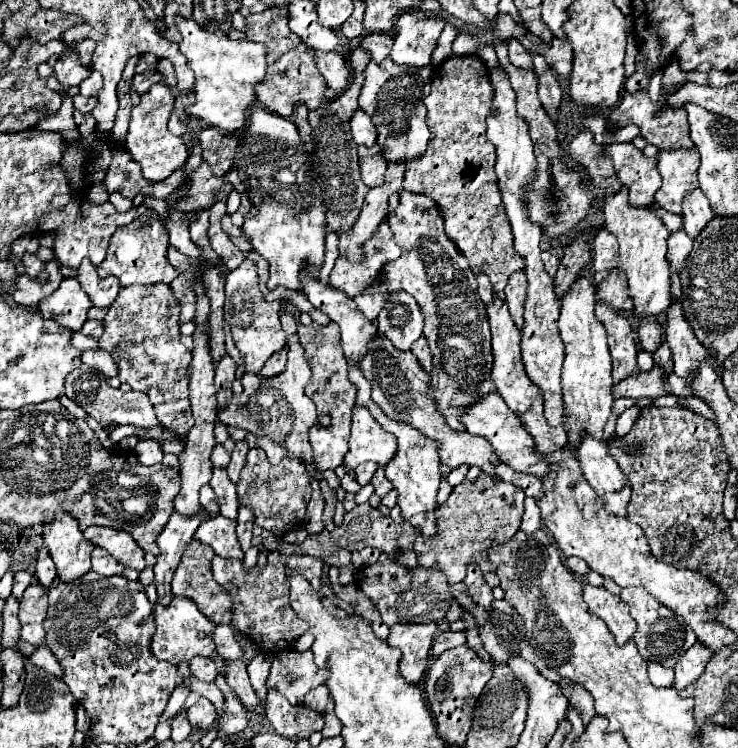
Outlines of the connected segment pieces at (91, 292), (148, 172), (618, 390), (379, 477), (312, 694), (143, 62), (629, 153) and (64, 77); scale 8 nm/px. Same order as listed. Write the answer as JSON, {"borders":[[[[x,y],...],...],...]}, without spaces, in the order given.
{"borders":[[[[85,259],[79,269],[77,269],[77,279],[81,283],[81,287],[85,289],[85,293],[89,295],[93,307],[111,307],[117,293],[119,293],[119,281],[117,277],[107,277],[107,279],[99,279],[97,269],[91,265],[89,259]]],[[[157,83],[157,85],[151,85],[149,93],[141,95],[139,105],[135,105],[131,111],[131,123],[129,123],[129,133],[125,137],[125,147],[129,149],[133,161],[141,165],[143,177],[147,177],[149,181],[163,181],[173,171],[183,167],[189,157],[187,145],[183,143],[183,139],[175,137],[167,129],[169,113],[173,109],[173,99],[175,99],[173,93],[163,83]]],[[[653,367],[649,373],[637,373],[633,377],[627,377],[625,381],[619,381],[611,387],[611,395],[615,399],[627,397],[627,399],[641,399],[641,397],[659,397],[669,393],[669,389],[663,385],[663,371],[659,367]]],[[[379,467],[379,469],[375,471],[371,485],[375,487],[375,493],[377,493],[379,497],[385,497],[385,495],[387,495],[387,493],[393,489],[393,485],[389,485],[389,479],[385,477],[385,471],[383,471],[383,467]]],[[[319,685],[319,687],[311,689],[311,691],[305,695],[305,701],[303,701],[303,705],[305,705],[307,709],[313,709],[313,711],[317,711],[317,713],[323,713],[325,707],[327,707],[327,703],[329,703],[329,691],[327,691],[325,685]]],[[[141,55],[139,61],[137,61],[137,69],[135,73],[141,73],[141,71],[147,71],[147,69],[153,69],[157,71],[157,65],[159,65],[159,57],[153,57],[153,55]]],[[[611,143],[603,147],[603,153],[613,161],[619,183],[629,189],[629,203],[649,205],[661,187],[655,159],[647,159],[633,143]]],[[[67,49],[65,53],[61,55],[53,55],[49,61],[49,67],[53,69],[53,75],[57,77],[57,81],[63,85],[63,87],[73,87],[73,85],[79,85],[85,77],[89,77],[89,69],[83,67],[77,59],[77,55]]]]}

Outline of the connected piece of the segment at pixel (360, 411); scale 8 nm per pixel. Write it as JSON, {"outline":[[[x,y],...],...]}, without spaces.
{"outline":[[[355,407],[351,421],[349,451],[343,459],[345,469],[355,471],[355,467],[367,461],[387,465],[395,451],[397,451],[395,437],[383,431],[381,425],[373,419],[373,415],[365,407]]]}

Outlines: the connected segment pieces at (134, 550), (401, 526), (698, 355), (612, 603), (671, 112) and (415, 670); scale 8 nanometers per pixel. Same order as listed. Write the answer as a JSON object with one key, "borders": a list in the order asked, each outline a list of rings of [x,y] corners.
{"borders":[[[[89,527],[83,531],[83,537],[101,549],[107,549],[113,559],[117,559],[125,567],[133,567],[137,571],[145,569],[143,549],[133,541],[129,533],[111,527]]],[[[321,479],[319,487],[323,491],[323,499],[325,499],[325,511],[323,511],[323,521],[325,521],[325,529],[331,533],[331,539],[335,541],[335,545],[347,549],[347,551],[361,551],[363,547],[373,547],[379,549],[383,553],[387,553],[389,557],[393,557],[393,561],[405,565],[405,567],[417,567],[417,555],[413,551],[413,543],[417,537],[417,527],[413,527],[409,521],[403,523],[393,523],[391,517],[383,515],[379,509],[373,509],[369,503],[357,505],[351,511],[345,513],[345,519],[341,525],[333,523],[333,511],[335,511],[335,503],[337,497],[335,493],[327,487],[327,483]]],[[[679,299],[673,301],[667,311],[665,333],[667,333],[667,345],[675,361],[675,375],[689,377],[697,369],[697,361],[705,359],[705,349],[695,339],[689,323],[685,321]]],[[[583,581],[583,601],[589,605],[591,613],[599,615],[607,623],[617,639],[617,645],[623,645],[633,637],[635,621],[629,615],[629,605],[617,595],[609,593],[605,587],[593,587]]],[[[661,91],[661,97],[657,103],[649,99],[647,93],[623,93],[621,103],[615,105],[607,117],[609,125],[613,127],[625,127],[629,123],[637,125],[641,129],[641,135],[647,139],[647,143],[659,147],[659,149],[675,149],[675,147],[691,147],[691,137],[689,137],[689,123],[687,123],[687,113],[685,109],[669,109],[665,105],[667,93]]],[[[435,623],[427,625],[393,625],[391,633],[387,637],[387,643],[391,647],[401,649],[401,661],[399,671],[409,683],[419,683],[425,669],[427,669],[427,657],[429,649],[433,645],[433,635],[437,633]]]]}

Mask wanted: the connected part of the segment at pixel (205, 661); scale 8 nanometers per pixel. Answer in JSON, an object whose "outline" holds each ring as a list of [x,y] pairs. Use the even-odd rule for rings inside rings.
{"outline":[[[193,657],[193,661],[189,661],[189,667],[197,679],[207,681],[207,683],[211,683],[219,673],[217,661],[211,657]]]}

